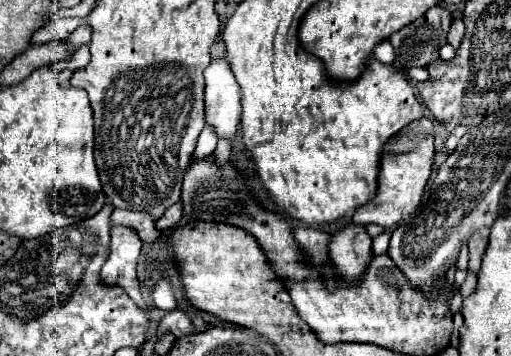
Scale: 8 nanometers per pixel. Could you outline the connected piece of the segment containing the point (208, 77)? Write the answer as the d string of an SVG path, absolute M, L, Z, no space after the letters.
M217 58L205 68L205 122L215 128L217 138L237 142L241 118L239 84L223 58Z

